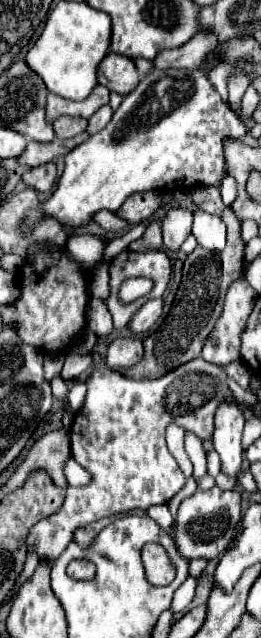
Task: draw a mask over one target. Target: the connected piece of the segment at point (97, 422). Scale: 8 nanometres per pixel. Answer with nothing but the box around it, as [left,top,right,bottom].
[27,358,229,560]

